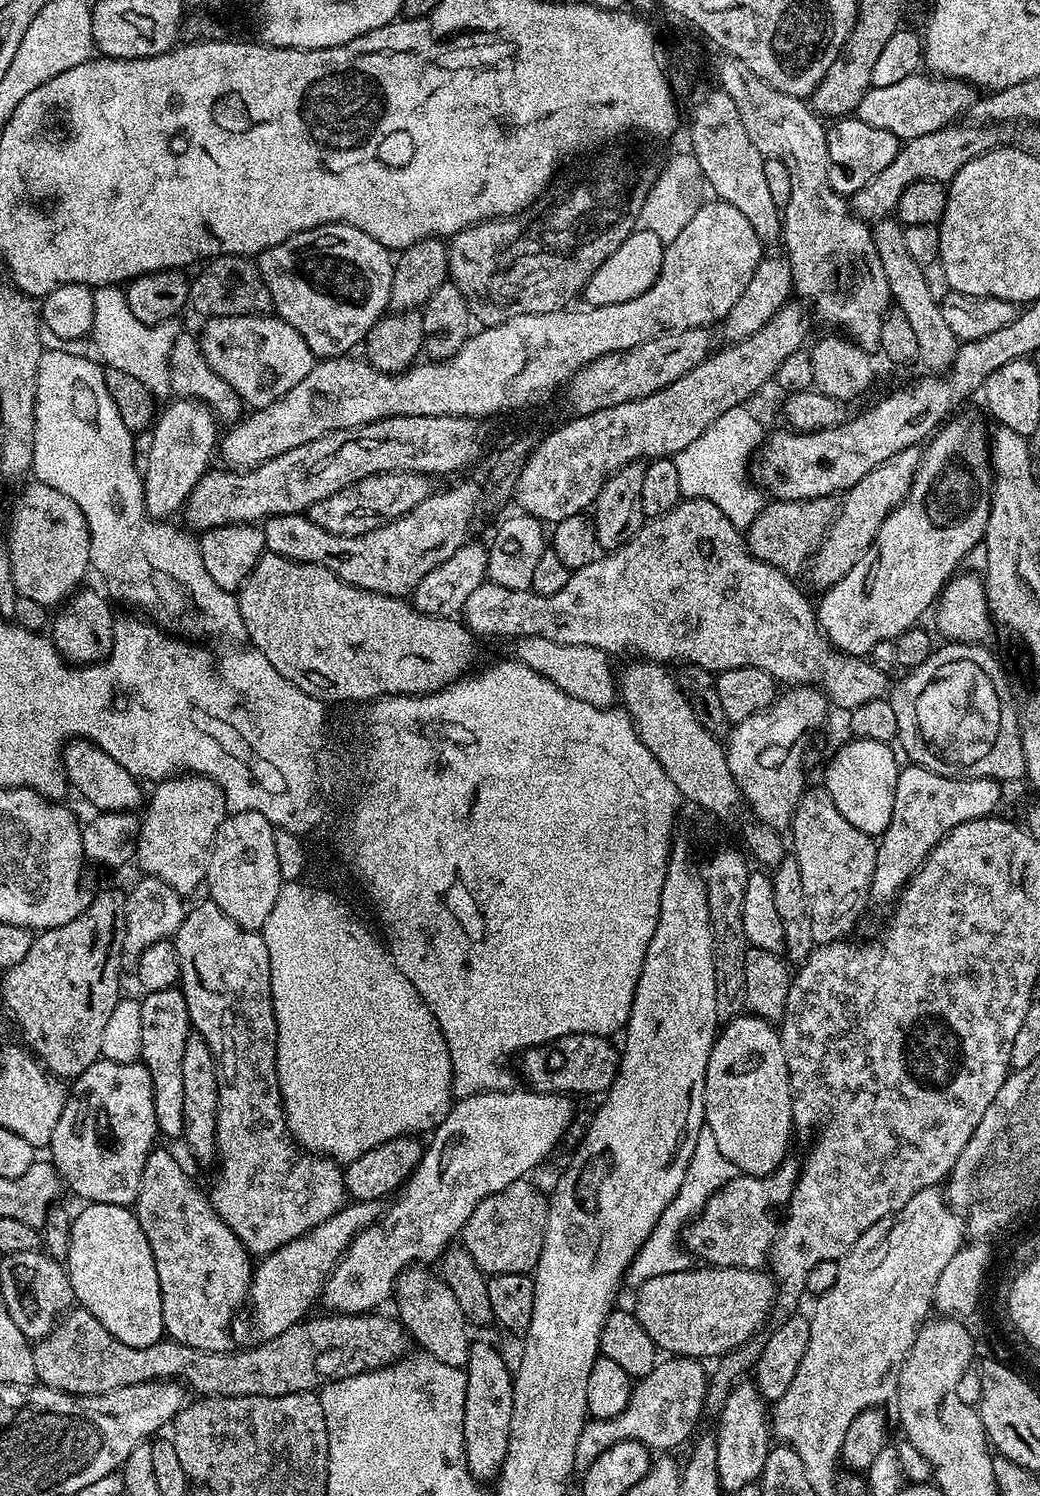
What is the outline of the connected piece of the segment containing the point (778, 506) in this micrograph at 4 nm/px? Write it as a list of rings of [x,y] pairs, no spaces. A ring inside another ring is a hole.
[[[831,496],[809,500],[772,500],[765,503],[746,529],[747,548],[756,560],[795,574],[804,563],[807,565],[815,557],[816,549],[824,540],[837,511],[837,501]]]

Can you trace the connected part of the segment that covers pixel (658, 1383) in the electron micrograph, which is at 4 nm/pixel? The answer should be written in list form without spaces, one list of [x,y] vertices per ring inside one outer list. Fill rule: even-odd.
[[[690,1356],[661,1359],[649,1376],[635,1381],[630,1402],[622,1414],[605,1420],[589,1419],[578,1438],[576,1468],[588,1468],[602,1450],[623,1440],[639,1440],[650,1450],[676,1450],[672,1448],[679,1444],[687,1445],[697,1431],[695,1428],[700,1416],[705,1415],[704,1399],[710,1376],[700,1364],[703,1363],[699,1359]]]

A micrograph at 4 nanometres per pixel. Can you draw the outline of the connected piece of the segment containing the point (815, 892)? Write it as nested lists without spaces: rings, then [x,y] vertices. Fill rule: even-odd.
[[[823,786],[805,787],[792,815],[791,832],[790,848],[802,874],[802,891],[806,893],[810,927],[817,945],[843,940],[863,914],[864,904],[869,903],[877,841],[842,818],[838,806],[834,806],[834,798],[830,798]]]

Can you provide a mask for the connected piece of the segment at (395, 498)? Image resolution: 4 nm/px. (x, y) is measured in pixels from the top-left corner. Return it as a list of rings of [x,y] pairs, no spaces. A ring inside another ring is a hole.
[[[423,472],[374,474],[330,494],[330,498],[322,498],[322,502],[314,502],[314,506],[309,508],[306,514],[314,522],[314,526],[322,526],[322,530],[330,534],[361,536],[370,530],[378,530],[414,510],[414,506],[432,495],[432,484],[433,481]]]

